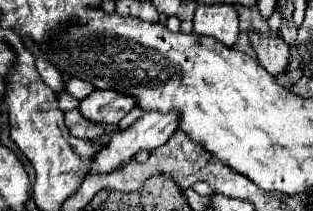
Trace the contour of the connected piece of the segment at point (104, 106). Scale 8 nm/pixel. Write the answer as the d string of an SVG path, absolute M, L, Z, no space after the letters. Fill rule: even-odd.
M93 90L79 102L79 112L93 124L117 124L133 106L133 100L119 92Z

